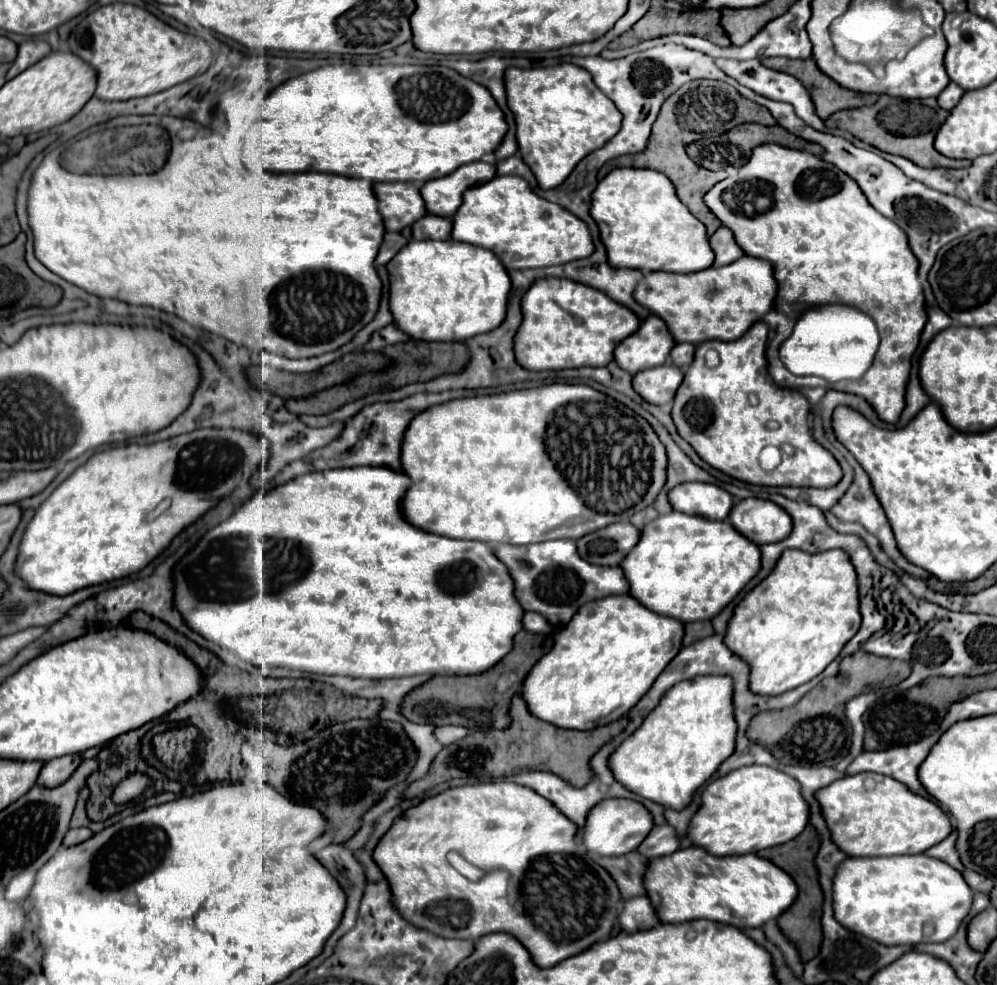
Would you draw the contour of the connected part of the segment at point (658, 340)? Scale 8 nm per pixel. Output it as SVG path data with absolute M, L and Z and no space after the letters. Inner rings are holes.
M650 314L634 334L618 344L614 356L618 366L636 374L640 370L666 364L674 344L676 342L666 322L656 314Z

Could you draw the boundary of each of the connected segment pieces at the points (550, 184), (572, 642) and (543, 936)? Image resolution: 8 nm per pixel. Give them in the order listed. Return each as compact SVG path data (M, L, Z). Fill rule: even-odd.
M560 64L560 66L528 68L528 70L510 68L506 70L506 94L508 94L508 106L516 118L516 128L518 128L516 138L522 160L532 168L540 188L544 190L560 186L584 156L606 144L620 130L620 122L622 122L620 110L592 82L590 72L578 68L576 64Z
M630 594L588 602L556 632L554 648L538 660L522 688L528 710L560 728L594 730L622 718L680 652L684 624L656 614Z
M514 782L450 788L438 796L426 798L394 822L376 846L374 860L390 882L392 902L410 924L444 938L464 940L508 932L526 946L540 968L556 966L558 962L588 950L592 944L606 940L622 906L622 896L614 878L596 864L596 858L582 852L580 864L578 826L550 800L534 794L532 788ZM450 850L462 850L466 860L488 870L486 876L472 882L458 874L446 858Z

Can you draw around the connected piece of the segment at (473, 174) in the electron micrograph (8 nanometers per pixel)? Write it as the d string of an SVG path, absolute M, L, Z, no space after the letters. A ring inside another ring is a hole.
M478 160L454 170L454 174L448 174L446 178L430 180L422 188L426 210L438 216L452 218L462 204L462 194L468 188L486 184L494 176L496 176L496 164L486 164Z

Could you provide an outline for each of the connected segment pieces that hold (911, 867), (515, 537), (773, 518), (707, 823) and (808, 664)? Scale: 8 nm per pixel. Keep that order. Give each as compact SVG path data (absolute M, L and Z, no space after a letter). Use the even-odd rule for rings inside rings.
M926 854L846 858L834 876L834 916L838 922L886 946L914 946L952 938L968 916L972 902L974 892L962 872Z
M550 384L550 386L530 388L530 390L502 392L494 396L460 398L454 402L444 402L442 406L432 406L430 410L416 414L414 420L410 422L410 430L406 430L406 442L402 446L402 468L412 478L408 494L402 502L402 512L408 522L412 522L414 526L430 534L460 538L460 540L482 540L488 544L492 542L494 544L546 542L546 538L578 540L594 530L600 530L602 526L624 522L632 514L656 502L656 496L666 484L666 448L644 418L630 412L624 404L616 402L614 398L584 384ZM576 518L582 518L584 526L570 526L570 520L576 520Z
M746 498L740 500L730 512L730 522L740 534L758 542L780 542L792 532L790 514L770 500Z
M744 766L706 786L702 794L702 804L696 816L690 820L688 836L692 838L696 846L708 850L714 856L748 854L748 852L772 848L796 838L806 828L808 818L810 818L810 806L802 796L802 786L794 782L792 776L780 770L774 770L770 766Z
M838 548L828 550L828 552L818 552L818 554L808 554L804 550L786 550L782 554L782 558L778 560L776 568L772 570L772 574L766 580L762 580L754 590L750 590L744 596L744 600L736 606L734 616L732 616L730 624L728 624L726 646L730 646L730 650L734 650L742 660L746 660L752 666L752 670L750 670L750 690L752 692L758 692L758 694L764 694L764 696L778 696L778 694L784 694L784 692L788 692L788 690L816 678L842 652L844 644L858 632L860 620L862 620L862 616L860 616L860 600L858 600L858 574L856 574L856 570L852 566L852 560L850 560L848 552L838 550Z

